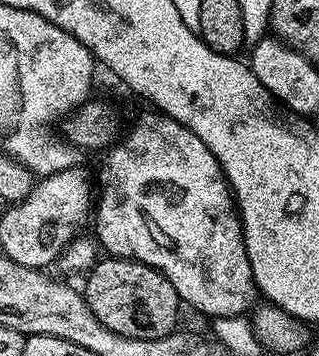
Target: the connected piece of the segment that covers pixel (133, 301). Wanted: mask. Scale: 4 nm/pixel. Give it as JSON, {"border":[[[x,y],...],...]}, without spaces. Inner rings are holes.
{"border":[[[107,255],[104,258],[104,261],[103,258],[96,260],[86,274],[87,282],[81,285],[89,311],[93,311],[109,331],[129,339],[161,339],[176,332],[181,302],[173,283],[157,270],[140,261],[132,261],[130,257]]]}

